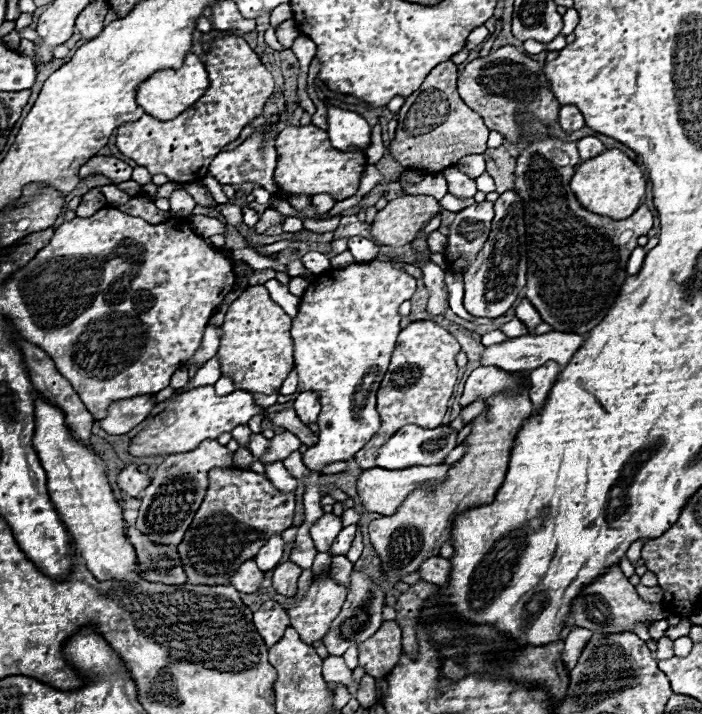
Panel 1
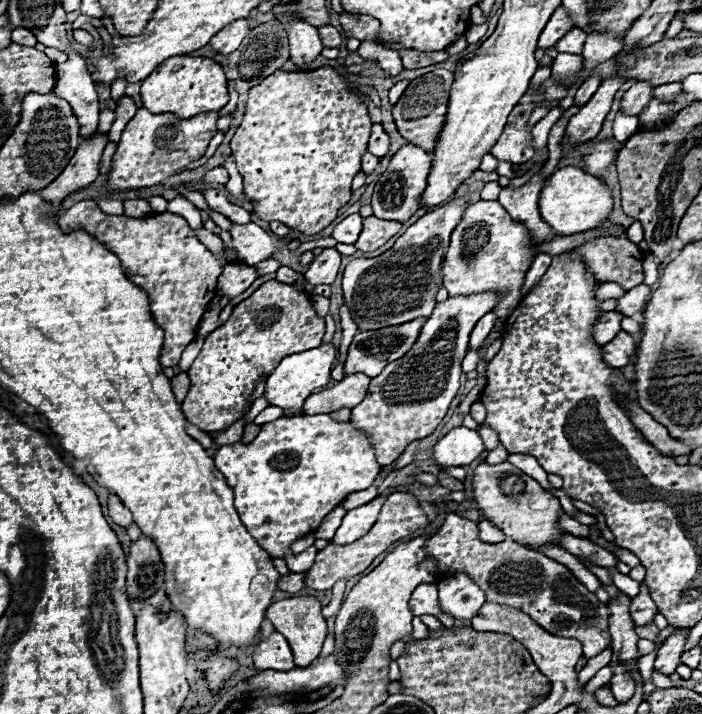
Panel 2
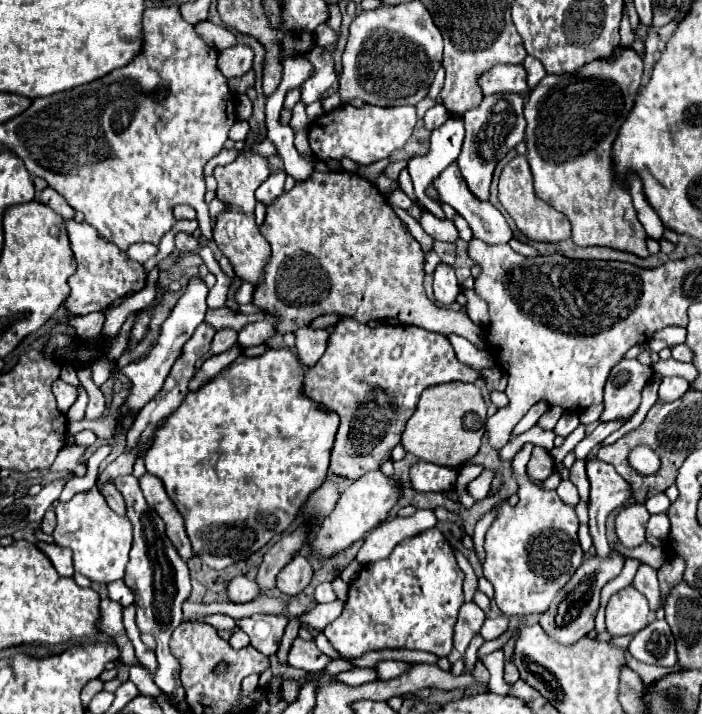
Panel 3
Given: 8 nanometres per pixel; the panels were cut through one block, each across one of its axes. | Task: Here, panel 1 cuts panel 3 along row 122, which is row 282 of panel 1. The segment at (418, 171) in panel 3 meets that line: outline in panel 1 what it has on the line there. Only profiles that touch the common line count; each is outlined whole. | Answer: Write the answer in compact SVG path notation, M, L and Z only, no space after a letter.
M446 268L444 270L444 284L446 284L446 290L448 290L450 310L464 320L472 320L472 316L468 312L464 312L464 306L462 306L462 286L464 286L462 274L456 274L450 268Z

